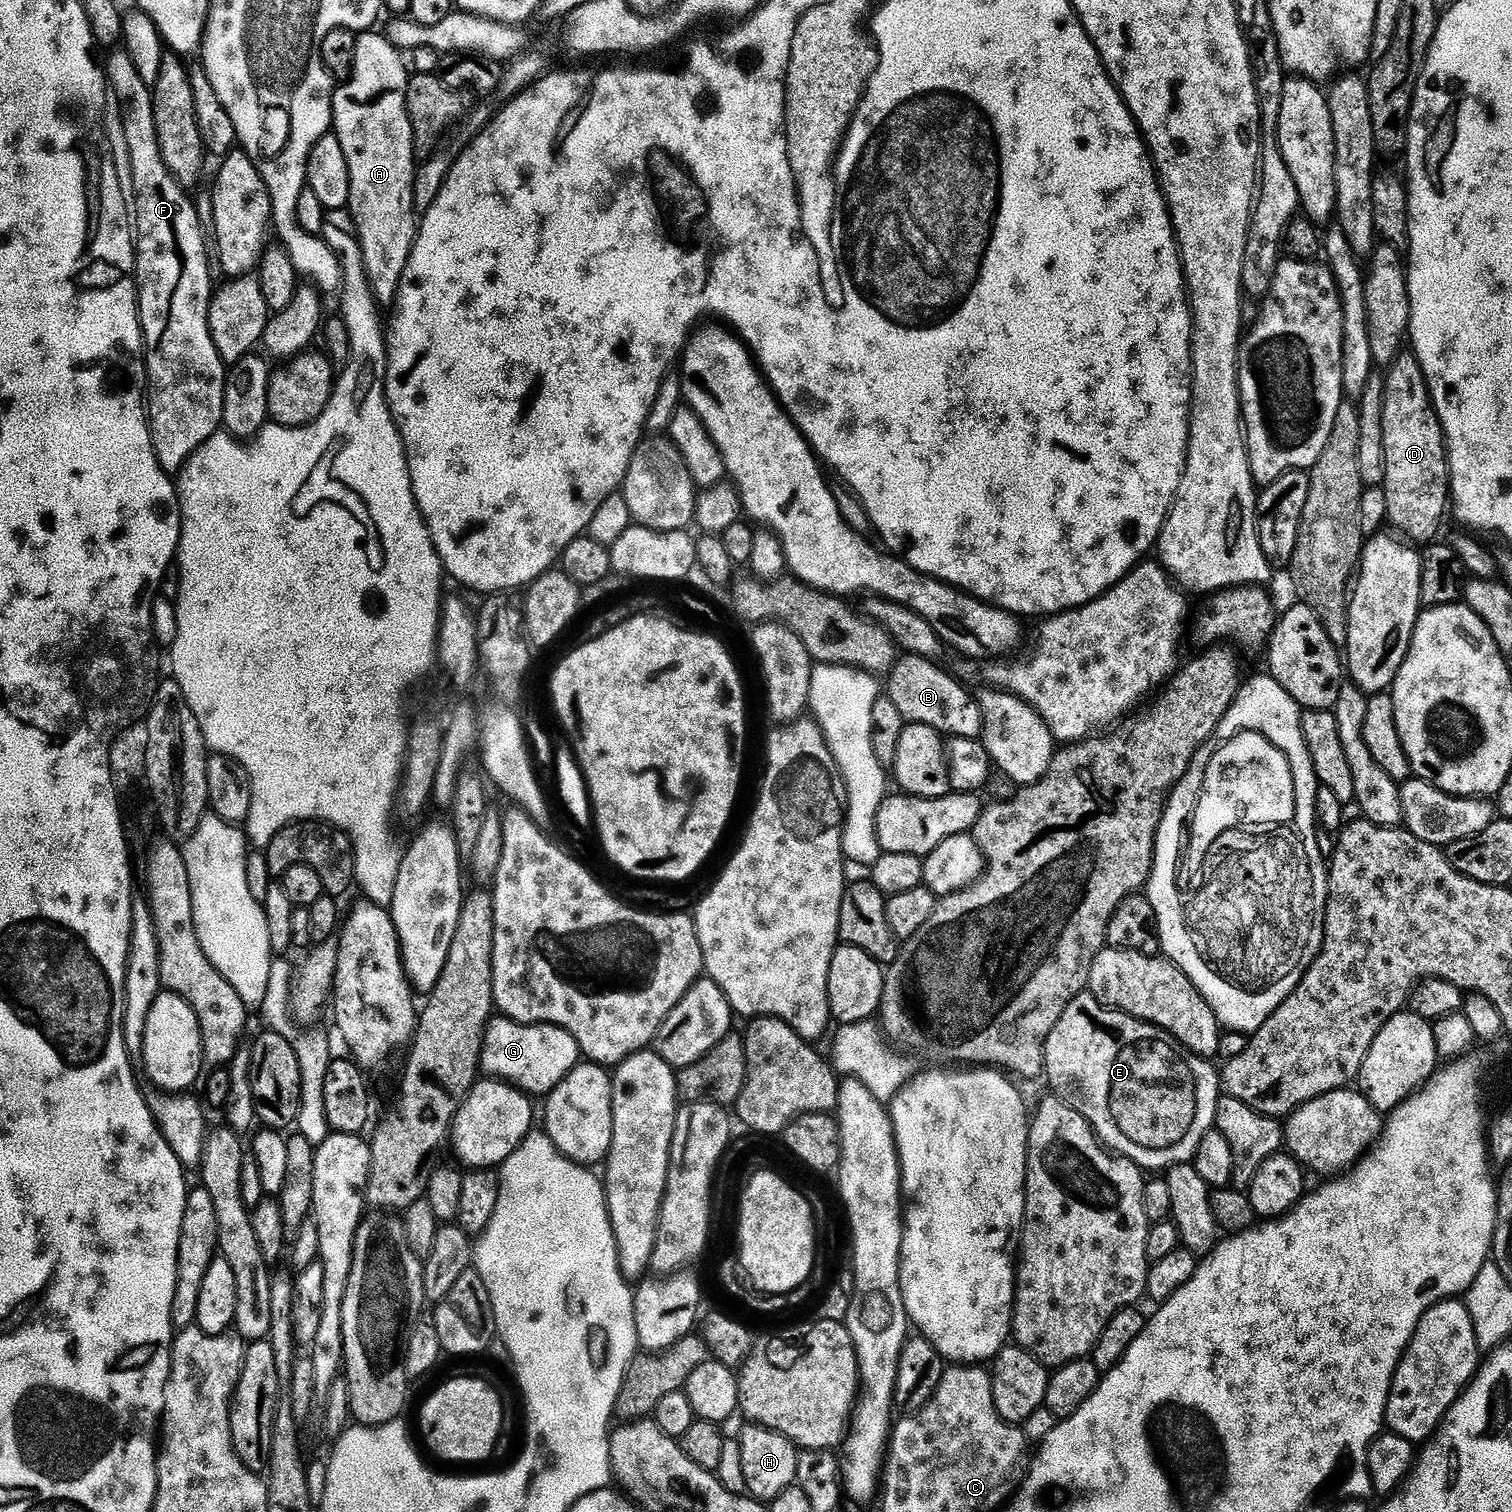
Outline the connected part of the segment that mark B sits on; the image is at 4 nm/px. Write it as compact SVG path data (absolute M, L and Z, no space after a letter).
M904 654L897 659L887 673L887 699L898 706L898 714L909 724L925 724L934 731L949 737L977 739L984 730L984 715L979 699L971 696L954 677L943 672L935 659L927 656Z

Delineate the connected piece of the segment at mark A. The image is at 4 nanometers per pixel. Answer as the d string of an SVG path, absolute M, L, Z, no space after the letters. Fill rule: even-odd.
M368 40L358 48L358 74L364 80L345 79L335 89L332 100L332 123L334 134L346 154L346 166L350 170L350 194L347 210L352 216L354 235L361 246L365 274L376 300L381 305L391 305L396 299L400 278L406 268L406 262L412 253L412 244L418 231L418 213L414 182L418 171L416 148L412 145L412 127L408 117L408 78L410 68L404 65L405 58L400 49L385 43L384 52ZM384 60L384 80L372 80L380 72L380 63Z

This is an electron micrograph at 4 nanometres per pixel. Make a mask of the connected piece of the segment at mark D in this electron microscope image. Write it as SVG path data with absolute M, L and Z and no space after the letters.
M1401 354L1387 365L1384 379L1384 401L1381 404L1382 442L1384 443L1385 478L1382 485L1386 494L1387 523L1397 528L1397 533L1405 532L1412 542L1424 540L1432 542L1440 532L1444 512L1450 508L1450 477L1448 475L1448 450L1444 442L1444 431L1436 417L1432 399L1428 397L1428 383L1420 369L1415 355Z

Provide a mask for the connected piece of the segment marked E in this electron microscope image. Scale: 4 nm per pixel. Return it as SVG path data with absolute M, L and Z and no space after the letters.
M1091 994L1078 995L1069 1002L1062 1016L1058 1018L1054 1030L1050 1030L1048 1041L1044 1044L1044 1071L1046 1080L1052 1083L1051 1091L1085 1116L1088 1125L1095 1130L1105 1148L1115 1152L1117 1156L1130 1158L1142 1170L1149 1170L1148 1168L1167 1170L1176 1164L1195 1161L1196 1151L1202 1138L1206 1138L1206 1134L1216 1128L1216 1107L1222 1098L1220 1074L1217 1065L1214 1066L1212 1063L1211 1059L1195 1056L1185 1044L1178 1043L1169 1032L1165 1032L1157 1024L1148 1024L1145 1020L1127 1016L1124 1012L1117 1012L1114 1008L1105 1008Z

